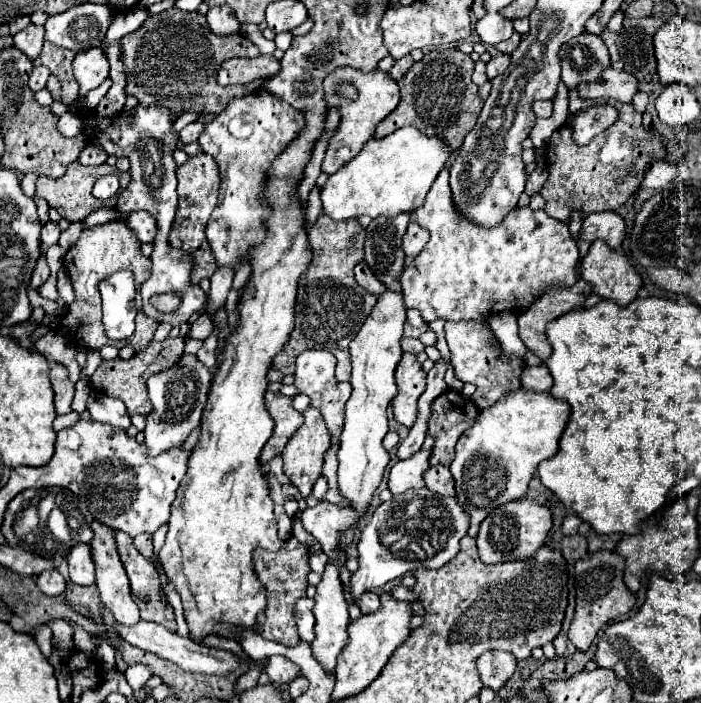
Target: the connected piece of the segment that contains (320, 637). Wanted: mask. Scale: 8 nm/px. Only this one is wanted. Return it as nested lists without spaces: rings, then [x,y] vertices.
[[[331,561],[327,563],[323,579],[317,585],[313,613],[315,613],[315,619],[317,619],[317,623],[315,623],[315,641],[311,643],[313,655],[327,671],[333,671],[335,665],[337,665],[337,655],[341,653],[341,649],[347,643],[347,625],[349,625],[351,619],[349,619],[347,605],[345,605],[345,599],[343,599],[343,585],[341,585],[341,579],[339,579],[339,567],[333,565]]]

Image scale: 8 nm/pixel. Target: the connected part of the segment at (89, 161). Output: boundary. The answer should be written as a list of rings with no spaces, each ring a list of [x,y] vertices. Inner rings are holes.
[[[97,145],[85,147],[85,149],[81,151],[81,155],[79,155],[79,161],[81,161],[83,165],[103,165],[105,159],[107,159],[107,153],[105,153],[101,147],[97,147]]]

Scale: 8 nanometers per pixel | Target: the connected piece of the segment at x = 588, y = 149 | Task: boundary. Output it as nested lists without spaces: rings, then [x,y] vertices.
[[[623,105],[617,121],[601,135],[593,137],[589,145],[575,145],[571,129],[559,127],[547,145],[547,169],[549,179],[539,191],[545,199],[545,213],[557,221],[569,223],[573,211],[581,211],[585,217],[595,211],[619,209],[639,189],[647,167],[667,157],[663,137],[655,129],[643,125],[643,113],[637,113],[633,105]]]

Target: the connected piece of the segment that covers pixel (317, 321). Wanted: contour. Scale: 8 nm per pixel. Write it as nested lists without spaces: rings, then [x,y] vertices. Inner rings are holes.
[[[319,217],[309,229],[309,241],[313,247],[313,263],[299,281],[299,295],[295,305],[295,329],[289,343],[273,359],[273,367],[287,373],[295,373],[295,357],[307,349],[325,349],[337,357],[337,381],[349,381],[349,341],[353,333],[369,317],[377,297],[357,285],[353,269],[363,261],[365,229],[357,219],[333,221],[331,217]]]

